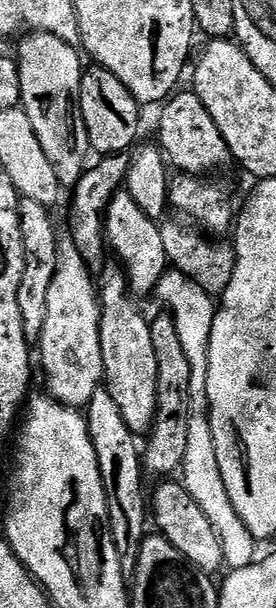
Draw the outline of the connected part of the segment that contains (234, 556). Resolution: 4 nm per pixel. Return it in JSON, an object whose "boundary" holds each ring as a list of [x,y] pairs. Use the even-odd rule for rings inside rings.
{"boundary":[[[173,268],[164,272],[156,284],[154,294],[169,308],[167,311],[174,321],[179,342],[190,368],[188,410],[190,434],[186,438],[186,458],[182,465],[182,483],[184,489],[190,494],[190,498],[194,498],[194,502],[198,502],[198,506],[202,506],[202,514],[206,514],[206,518],[210,518],[210,526],[214,526],[220,539],[225,565],[229,569],[245,568],[257,559],[258,541],[243,524],[243,520],[239,518],[238,511],[234,510],[234,506],[231,505],[226,483],[223,482],[222,473],[218,468],[214,438],[212,437],[212,423],[208,417],[210,406],[206,390],[206,374],[209,370],[209,340],[210,332],[213,330],[213,320],[216,317],[216,302],[210,294],[202,291],[196,282]]]}

